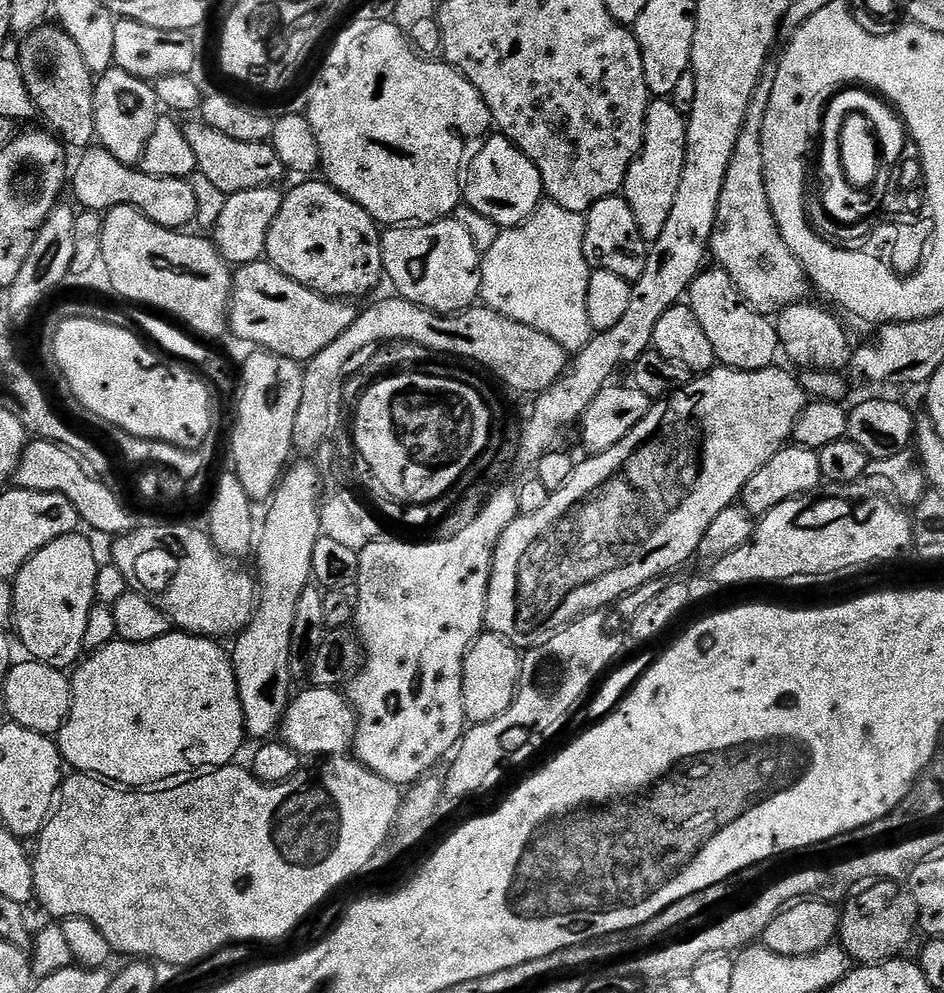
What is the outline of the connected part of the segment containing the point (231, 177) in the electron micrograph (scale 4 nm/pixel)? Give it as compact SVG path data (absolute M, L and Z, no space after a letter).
M195 123L184 128L186 142L190 142L190 150L194 150L199 175L210 178L210 182L214 182L218 190L231 194L276 186L281 183L279 180L286 176L284 164L272 149L271 143L247 144L214 130L209 124Z

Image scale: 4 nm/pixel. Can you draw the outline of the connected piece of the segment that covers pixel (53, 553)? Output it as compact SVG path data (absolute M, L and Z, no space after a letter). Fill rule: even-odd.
M80 535L63 536L42 546L42 550L38 550L38 554L31 556L22 566L12 584L14 632L20 635L20 640L28 651L25 653L41 664L49 664L52 668L61 670L71 669L81 659L80 652L85 651L86 618L90 618L90 610L96 604L94 582L98 559L96 560L96 552L92 549L91 542Z

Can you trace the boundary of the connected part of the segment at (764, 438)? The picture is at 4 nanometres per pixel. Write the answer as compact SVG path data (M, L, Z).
M717 366L710 372L697 375L687 388L655 401L649 407L646 418L642 418L642 422L638 422L638 426L634 426L634 430L630 430L630 434L626 434L626 438L622 438L618 446L610 446L610 450L597 456L589 455L584 458L588 460L582 461L581 464L579 461L572 469L570 482L566 482L562 490L551 493L542 510L534 510L534 514L521 514L514 522L510 522L498 542L492 563L484 615L487 631L510 641L517 649L527 650L572 621L579 620L590 612L607 609L607 604L615 605L624 596L638 590L652 579L667 577L679 564L686 563L692 555L695 557L699 553L700 543L704 541L706 530L710 530L710 522L714 522L714 518L718 518L722 510L733 507L741 499L746 482L750 482L750 478L754 478L754 474L758 474L758 470L762 470L762 466L766 466L766 462L770 462L770 458L774 458L774 454L793 439L796 421L805 410L806 399L804 400L803 386L786 369L780 367L743 372L737 368Z

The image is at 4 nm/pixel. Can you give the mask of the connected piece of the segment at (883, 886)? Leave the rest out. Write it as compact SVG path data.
M879 879L867 885L843 903L840 910L838 940L841 947L856 962L875 963L895 955L909 938L918 922L916 903L911 891L899 881Z

